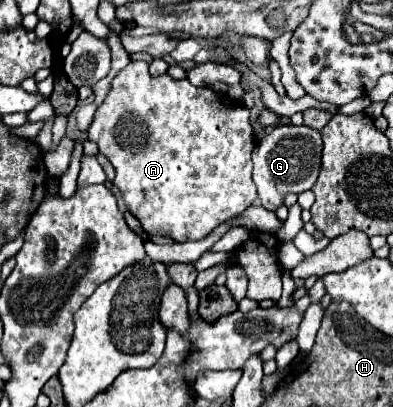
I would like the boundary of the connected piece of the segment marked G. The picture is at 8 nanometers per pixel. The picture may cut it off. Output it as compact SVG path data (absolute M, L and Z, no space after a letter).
M305 124L279 126L273 130L273 134L269 134L269 138L263 138L263 142L259 142L253 150L253 182L257 184L261 206L267 210L277 210L277 206L283 204L283 196L287 192L299 194L303 190L309 190L317 180L321 168L321 150L321 132Z

